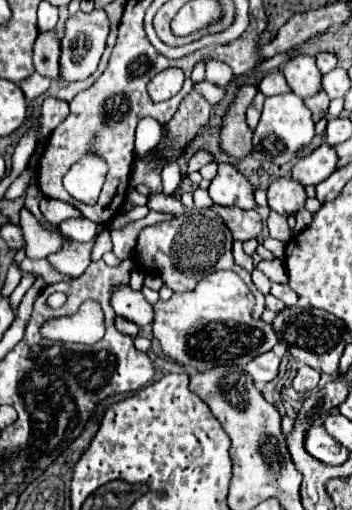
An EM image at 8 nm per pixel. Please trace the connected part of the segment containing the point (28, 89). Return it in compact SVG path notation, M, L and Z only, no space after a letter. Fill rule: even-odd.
M32 74L32 76L28 76L26 80L22 80L20 82L20 88L22 88L22 92L24 92L24 96L26 96L26 100L34 100L36 96L40 96L40 94L44 94L48 88L50 88L50 78L46 78L46 76L40 76L40 74Z

